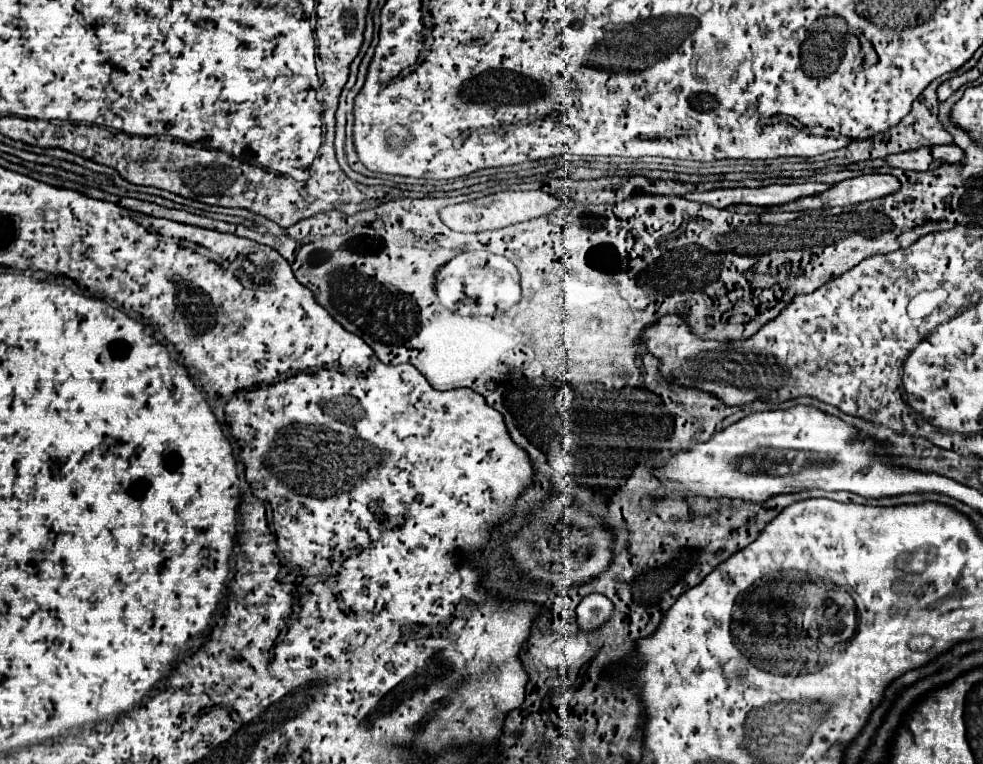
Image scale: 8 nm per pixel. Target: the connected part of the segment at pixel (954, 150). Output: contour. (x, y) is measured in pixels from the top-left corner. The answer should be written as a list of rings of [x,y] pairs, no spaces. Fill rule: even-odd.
[[[952,143],[950,145],[942,145],[942,147],[934,147],[932,155],[936,159],[940,159],[942,163],[956,163],[956,161],[960,161],[964,157],[962,149],[956,147],[956,145],[952,145]]]

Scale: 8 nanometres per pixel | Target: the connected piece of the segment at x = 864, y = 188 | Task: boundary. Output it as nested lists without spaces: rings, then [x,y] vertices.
[[[868,173],[854,179],[846,179],[842,183],[836,183],[828,191],[820,193],[826,207],[848,207],[858,205],[870,199],[880,199],[898,189],[898,179],[892,175],[880,175],[880,173]]]

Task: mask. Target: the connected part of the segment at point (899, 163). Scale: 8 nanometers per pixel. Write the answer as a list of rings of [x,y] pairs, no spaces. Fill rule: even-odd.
[[[930,147],[890,155],[884,159],[890,167],[900,167],[900,169],[914,169],[914,171],[926,171],[926,169],[938,169],[942,163],[936,161],[930,155]]]

